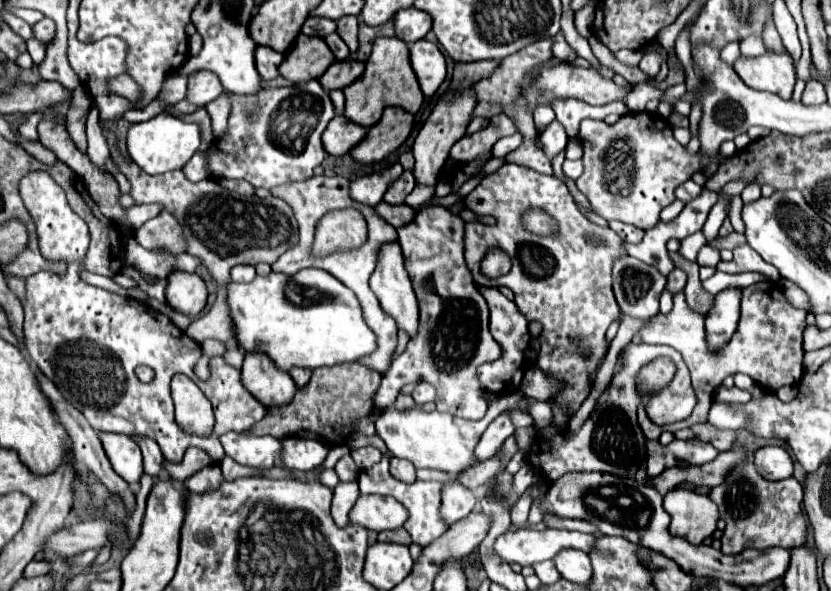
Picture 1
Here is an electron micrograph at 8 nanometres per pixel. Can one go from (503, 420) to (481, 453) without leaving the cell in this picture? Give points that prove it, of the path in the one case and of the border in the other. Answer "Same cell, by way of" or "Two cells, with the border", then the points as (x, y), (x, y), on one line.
Same cell, by way of (497, 423)

